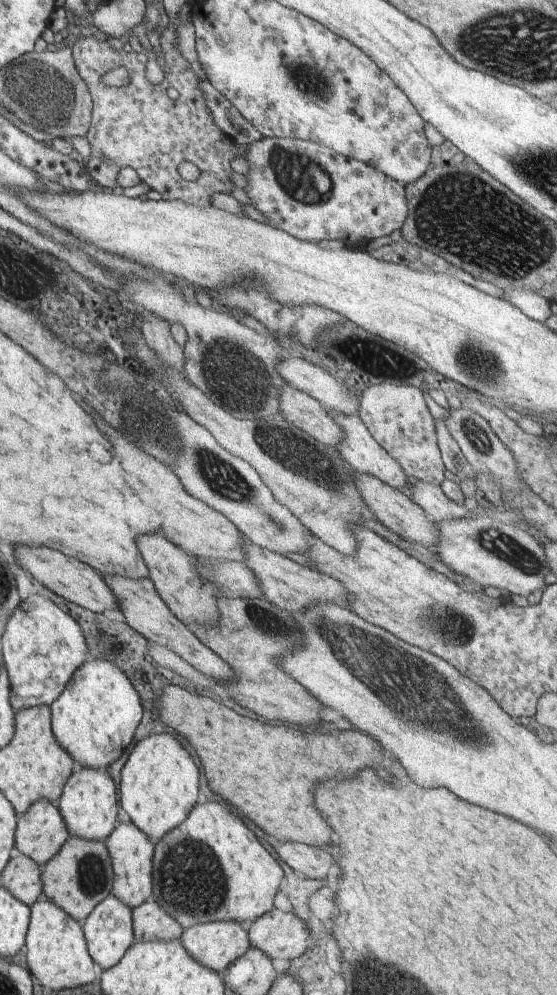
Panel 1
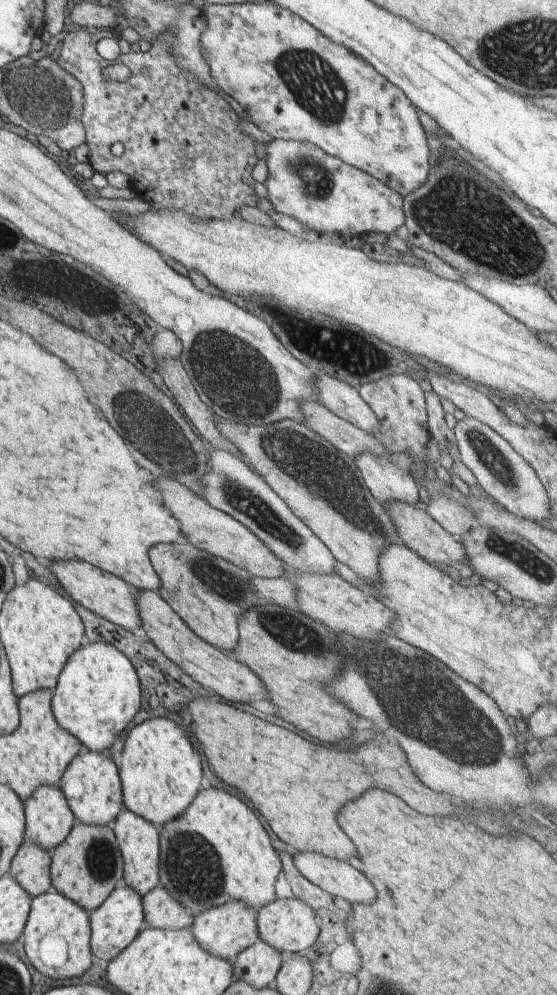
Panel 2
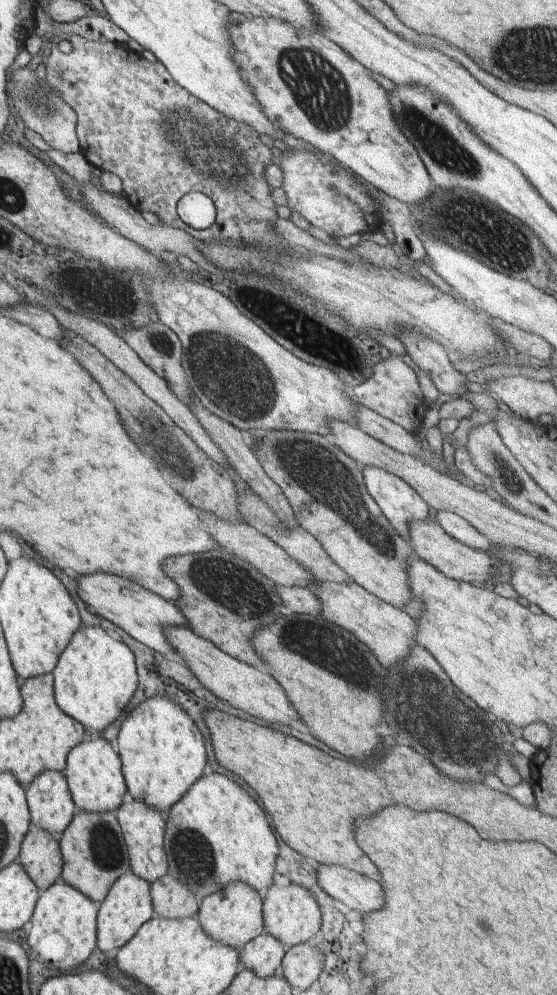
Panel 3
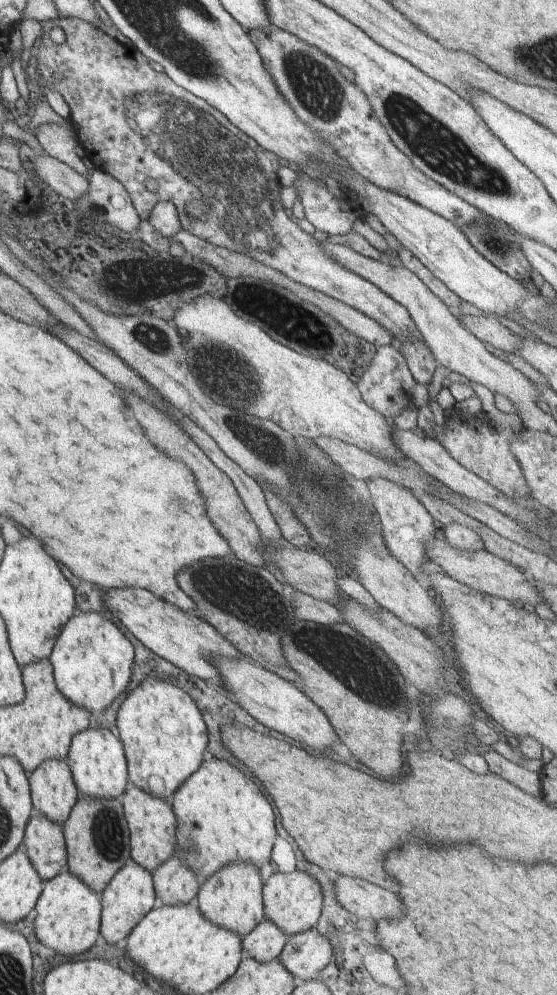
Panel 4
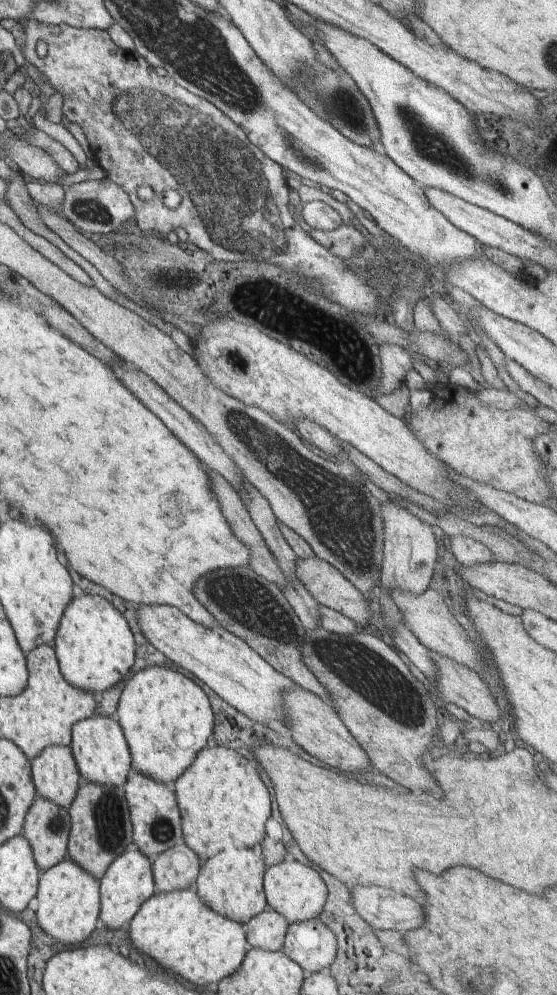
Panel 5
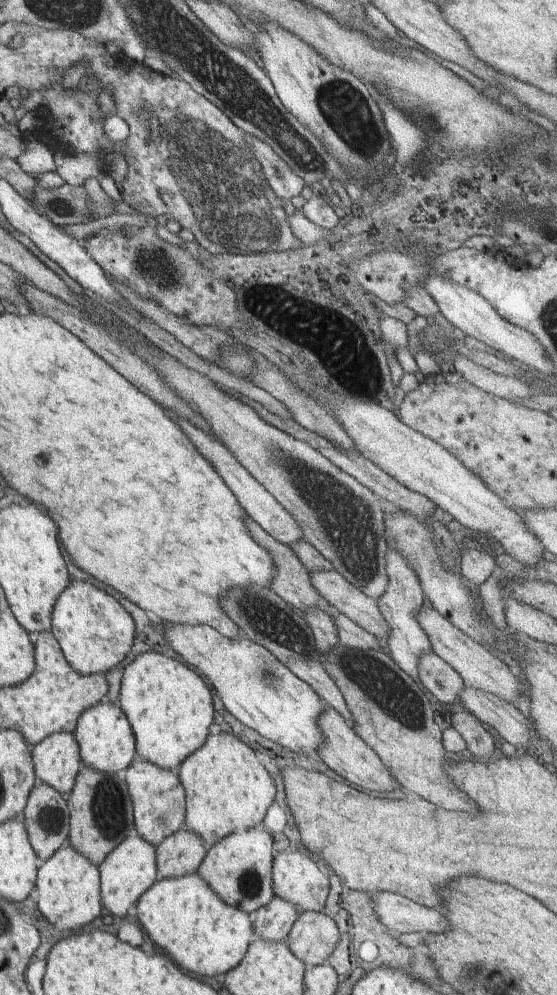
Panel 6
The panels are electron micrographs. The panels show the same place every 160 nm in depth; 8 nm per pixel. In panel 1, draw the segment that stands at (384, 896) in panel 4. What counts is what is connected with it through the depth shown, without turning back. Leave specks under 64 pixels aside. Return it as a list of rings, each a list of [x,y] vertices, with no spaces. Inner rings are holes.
[[[274,842],[273,849],[293,871],[308,878],[326,878],[336,860],[322,847],[315,847],[300,842]]]

